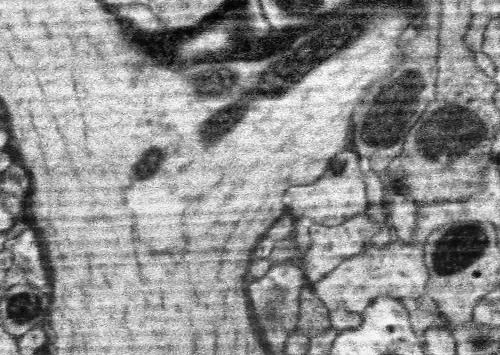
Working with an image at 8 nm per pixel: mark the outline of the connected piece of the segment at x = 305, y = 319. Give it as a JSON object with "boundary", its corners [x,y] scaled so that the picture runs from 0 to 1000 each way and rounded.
{"boundary":[[[616,806],[604,808],[598,848],[596,932],[622,955],[662,918],[658,876]]]}

